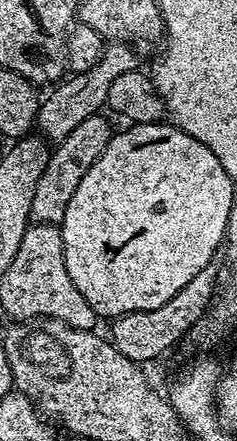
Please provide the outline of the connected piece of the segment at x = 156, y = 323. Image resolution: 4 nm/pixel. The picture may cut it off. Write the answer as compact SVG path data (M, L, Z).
M210 263L180 290L180 294L172 294L164 306L156 306L156 310L140 310L132 314L124 314L113 321L114 324L108 331L110 343L124 354L124 358L133 360L139 366L146 366L149 360L158 360L165 354L169 348L177 346L181 340L185 341L189 337L192 326L200 322L200 318L210 307L216 296L216 287L214 283L218 280L217 263Z

